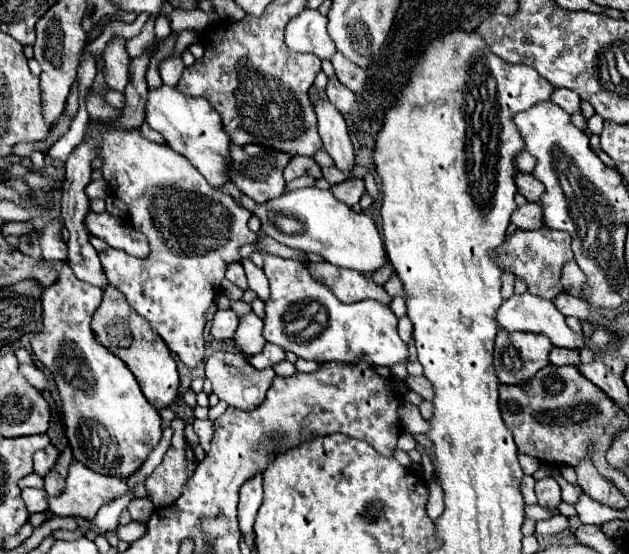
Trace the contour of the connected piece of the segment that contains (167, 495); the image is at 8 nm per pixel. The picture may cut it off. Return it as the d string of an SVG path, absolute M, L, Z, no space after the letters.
M180 417L174 419L174 437L172 445L164 455L164 461L154 469L154 473L146 479L146 491L150 501L156 507L172 505L180 495L184 485L190 479L188 459L186 459L186 441L184 441L184 421Z

